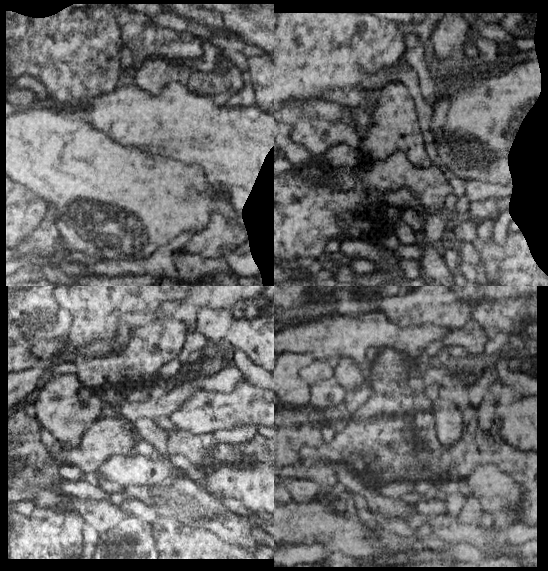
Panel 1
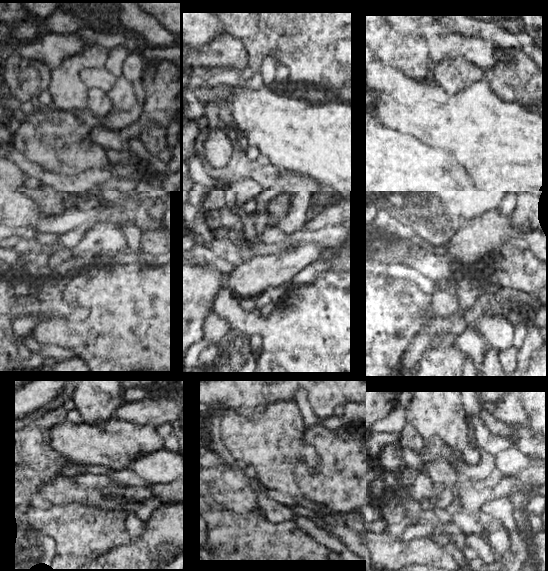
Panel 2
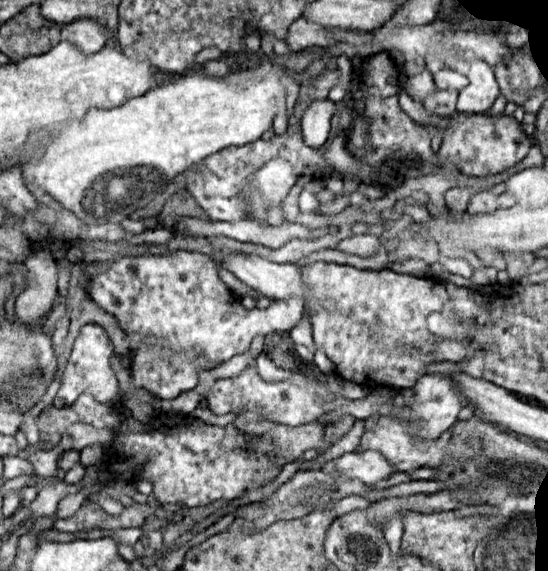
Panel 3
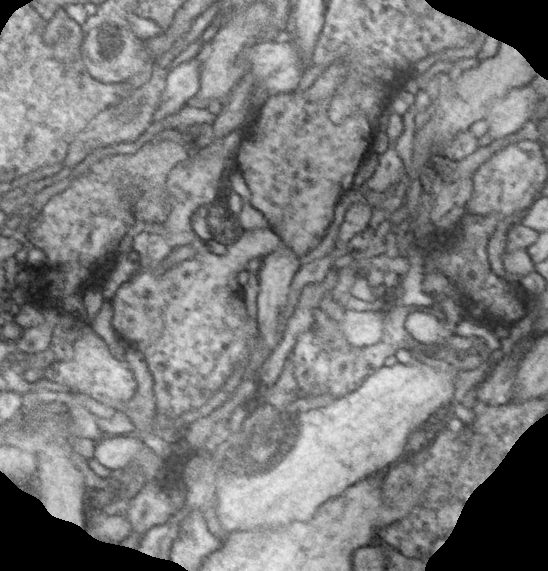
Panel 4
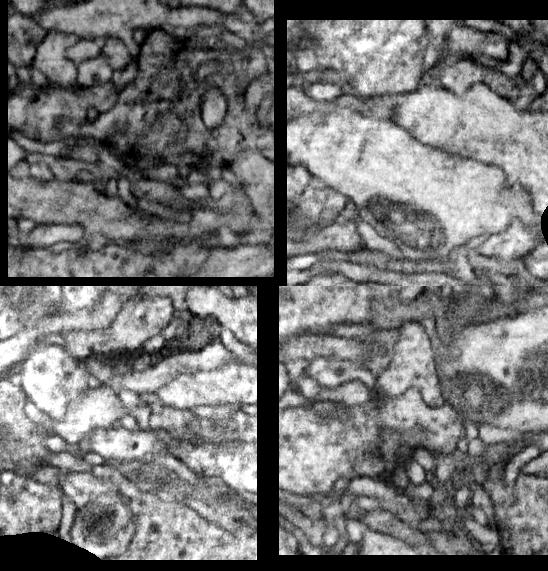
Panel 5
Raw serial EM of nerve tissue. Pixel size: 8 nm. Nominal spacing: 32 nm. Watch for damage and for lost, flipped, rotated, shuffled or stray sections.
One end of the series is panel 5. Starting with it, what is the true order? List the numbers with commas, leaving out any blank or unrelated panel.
5, 1, 3, 4, 2

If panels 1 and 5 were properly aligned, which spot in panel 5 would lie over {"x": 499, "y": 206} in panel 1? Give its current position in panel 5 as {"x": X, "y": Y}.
{"x": 510, "y": 449}

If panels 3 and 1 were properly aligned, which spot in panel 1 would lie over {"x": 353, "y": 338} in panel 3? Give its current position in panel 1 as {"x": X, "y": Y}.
{"x": 143, "y": 341}

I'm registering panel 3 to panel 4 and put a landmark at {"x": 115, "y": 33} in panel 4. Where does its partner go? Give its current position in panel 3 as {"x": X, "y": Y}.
{"x": 372, "y": 550}

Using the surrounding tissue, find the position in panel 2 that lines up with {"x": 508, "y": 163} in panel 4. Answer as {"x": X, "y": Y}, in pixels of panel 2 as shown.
{"x": 44, "y": 153}

